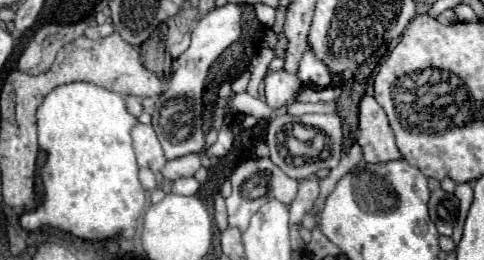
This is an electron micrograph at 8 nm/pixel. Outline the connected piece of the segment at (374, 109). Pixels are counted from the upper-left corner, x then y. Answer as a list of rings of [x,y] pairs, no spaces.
[[[364,96],[360,102],[358,144],[362,146],[364,160],[370,164],[402,160],[402,154],[394,142],[394,134],[388,124],[388,118],[382,106],[372,96]]]

